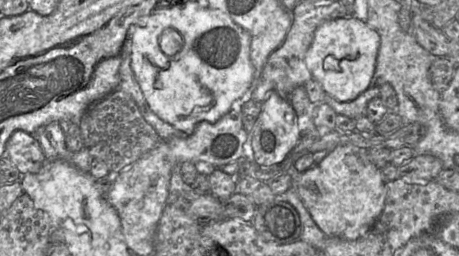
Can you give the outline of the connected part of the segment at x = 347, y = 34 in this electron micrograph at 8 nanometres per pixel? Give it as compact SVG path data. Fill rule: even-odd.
M353 16L330 19L315 30L305 55L305 63L312 79L320 83L327 95L340 102L348 102L368 88L374 74L379 46L379 34L366 22Z

